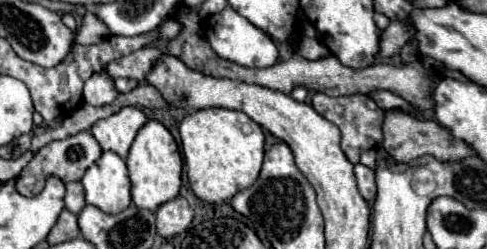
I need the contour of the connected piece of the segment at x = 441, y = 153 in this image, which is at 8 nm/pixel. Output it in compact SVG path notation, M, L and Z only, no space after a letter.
M402 110L386 112L382 146L396 162L402 162L402 164L408 164L414 158L424 156L424 154L432 154L432 156L436 156L438 160L444 160L444 162L462 160L462 158L466 158L466 152L470 156L470 146L466 142L454 138L444 126L440 126L438 122L432 122L432 120L416 120Z

